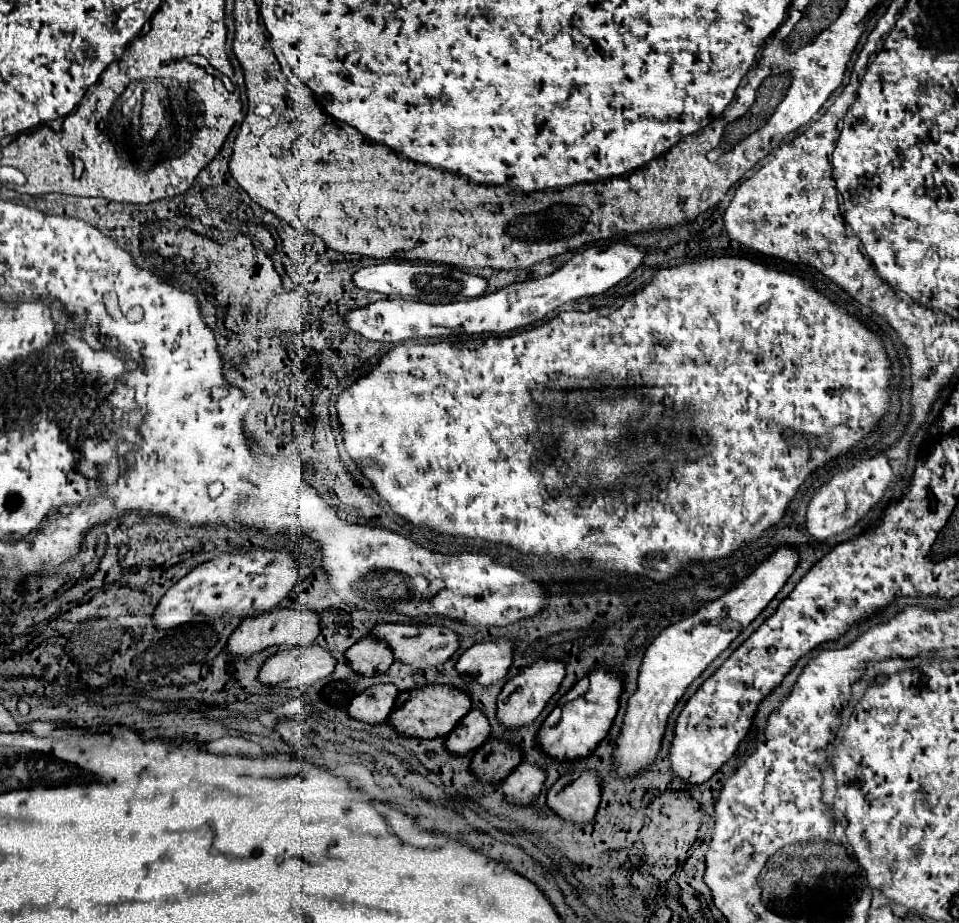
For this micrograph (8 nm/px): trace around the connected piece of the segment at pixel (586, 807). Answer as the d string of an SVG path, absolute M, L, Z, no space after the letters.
M575 771L561 777L547 793L549 809L563 821L583 825L593 821L601 801L597 773Z

